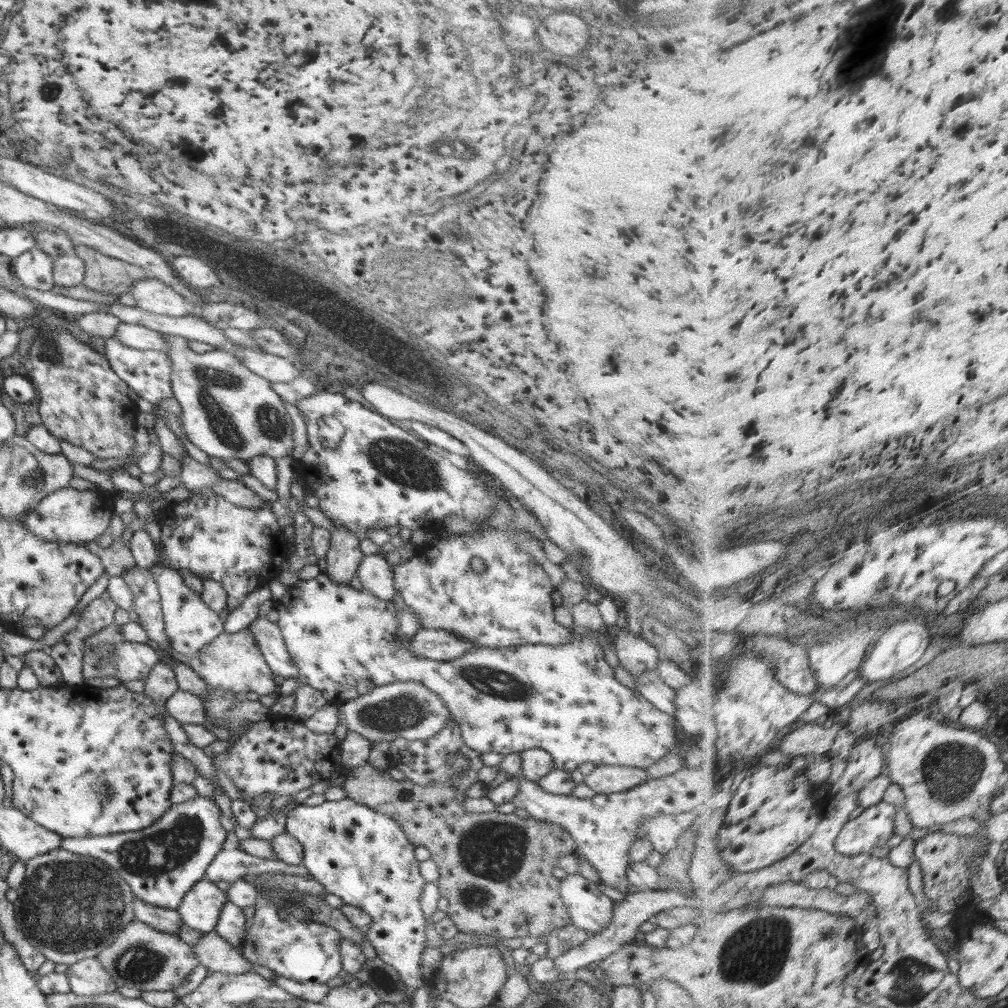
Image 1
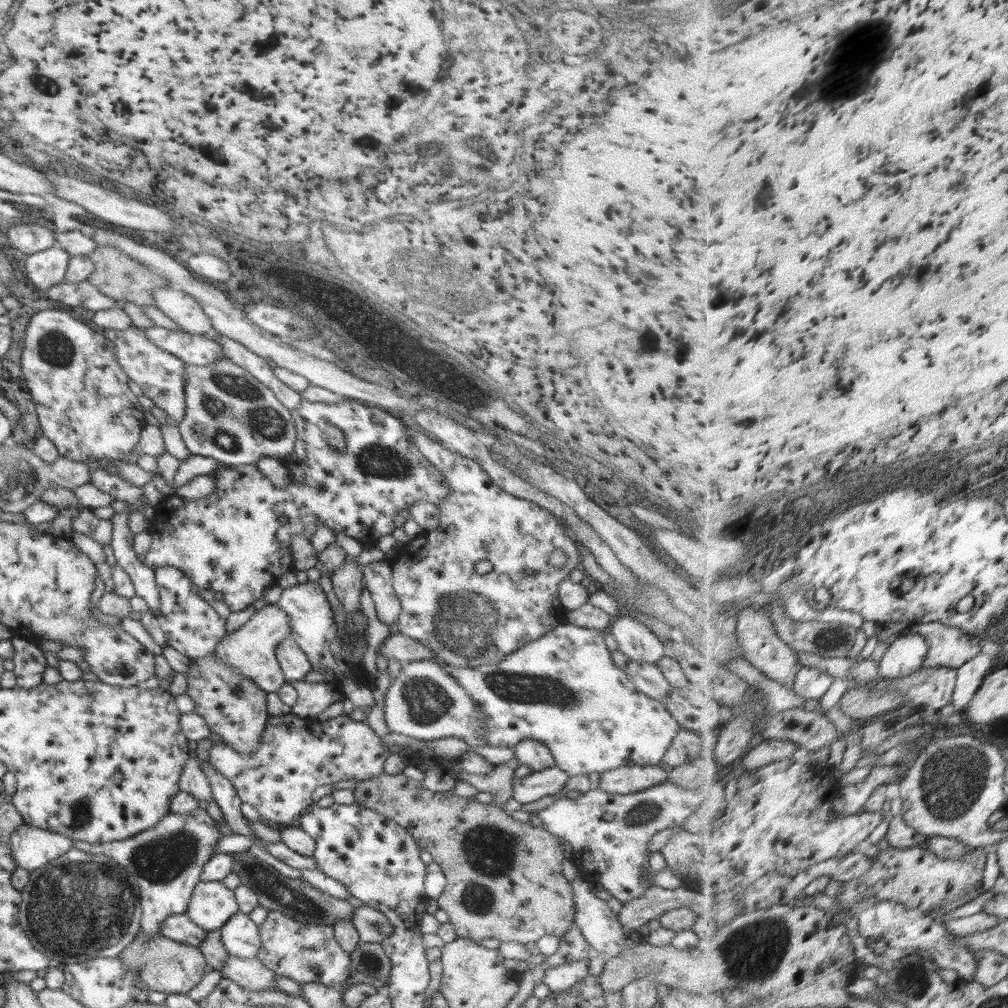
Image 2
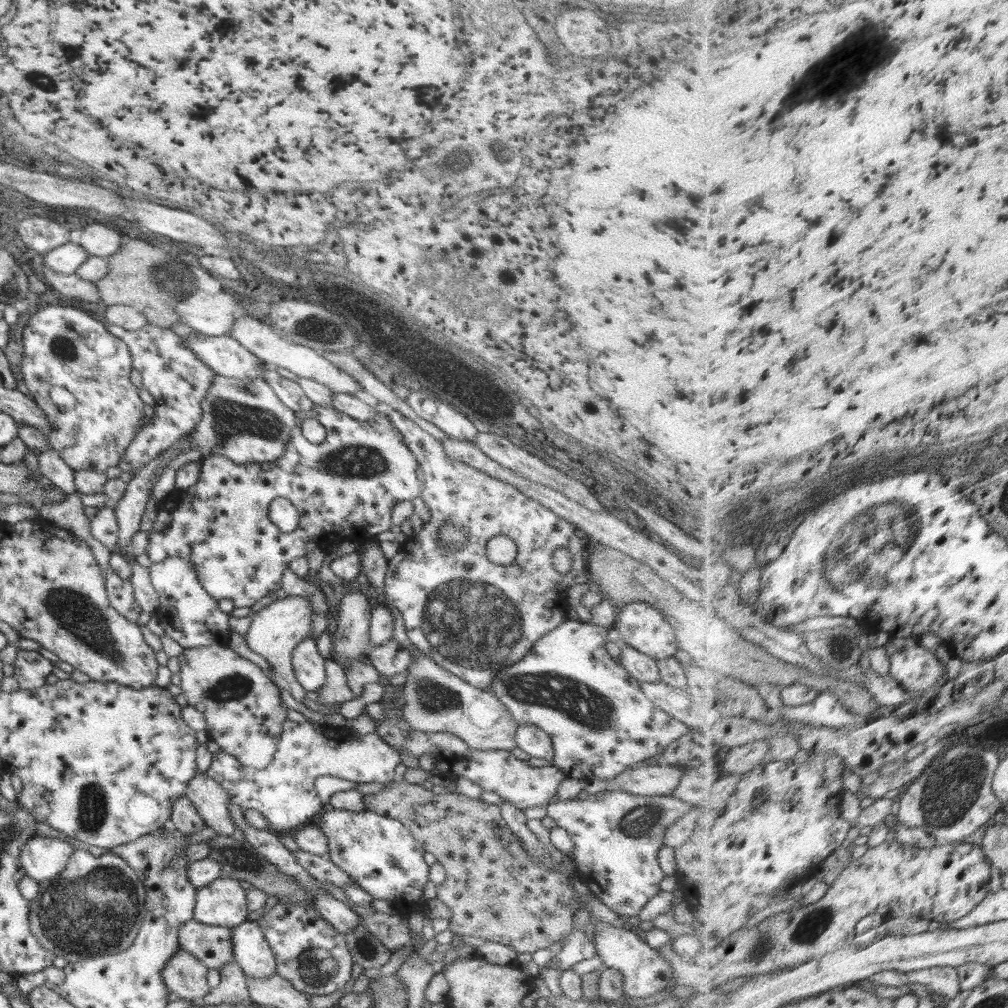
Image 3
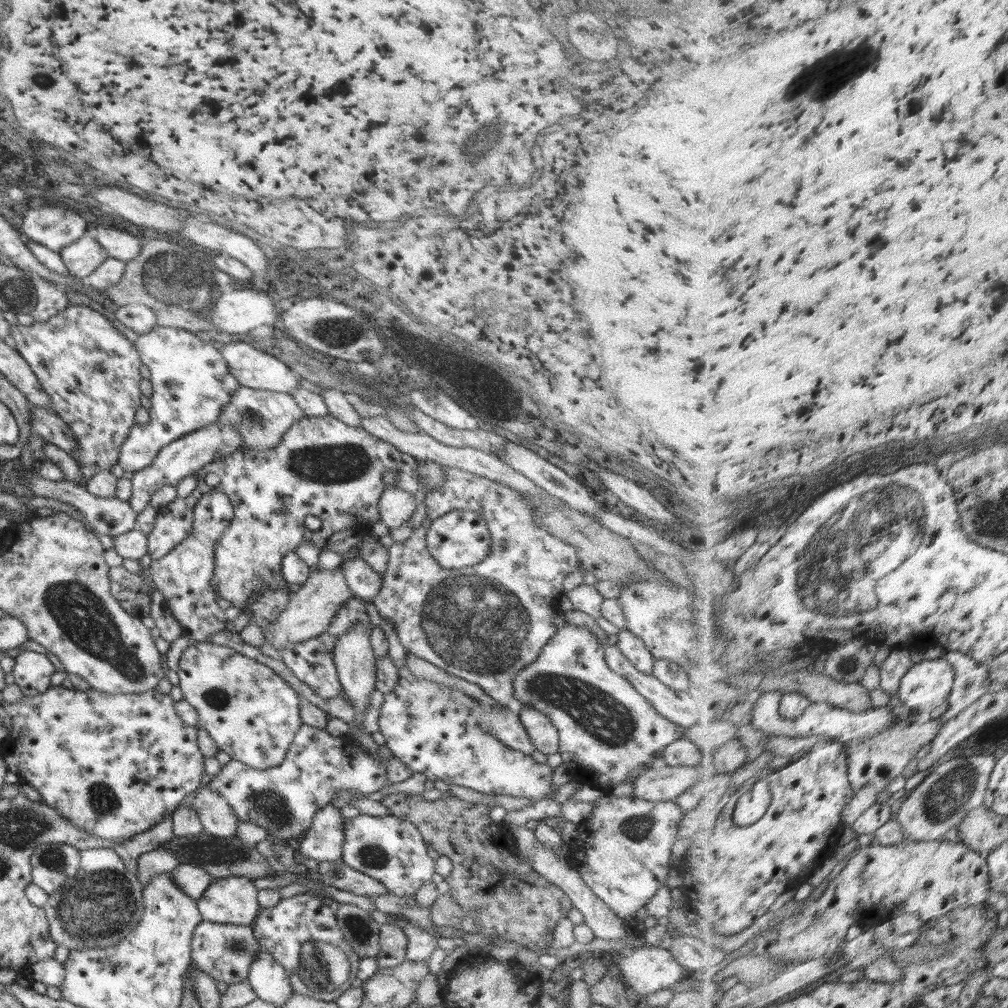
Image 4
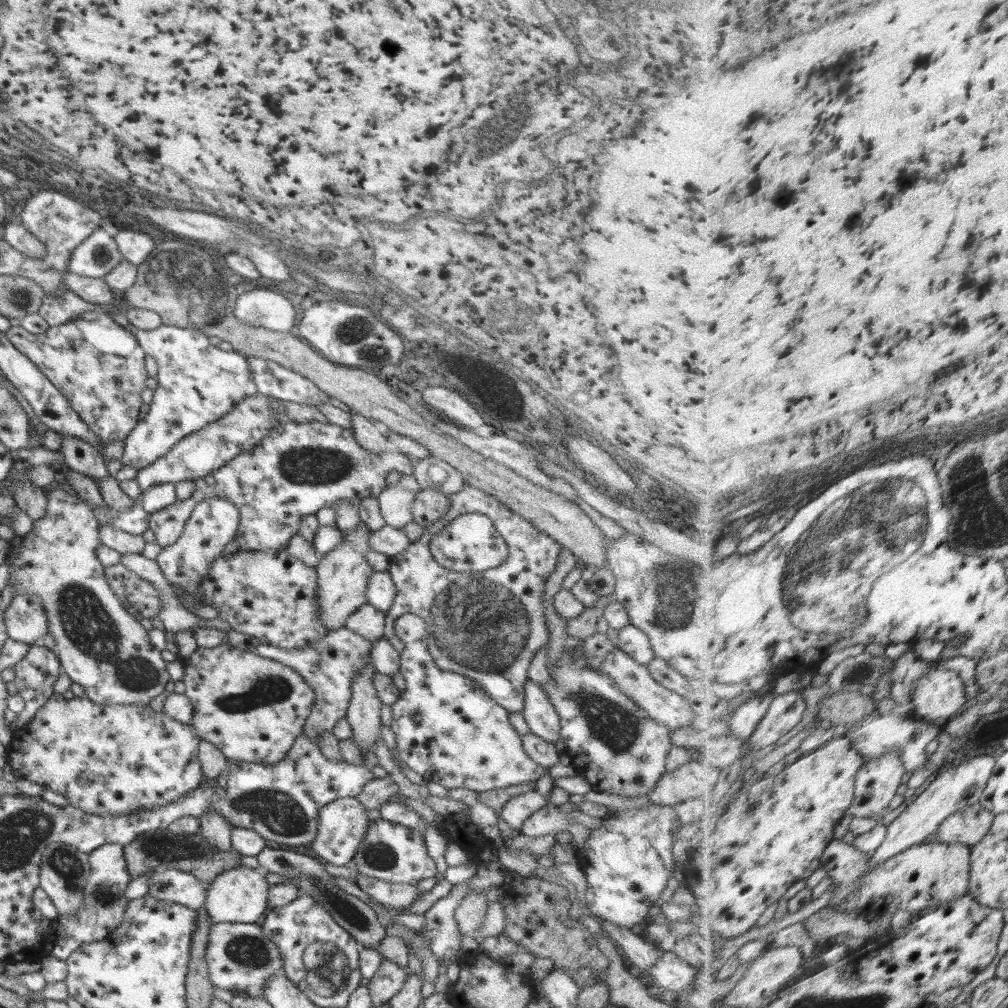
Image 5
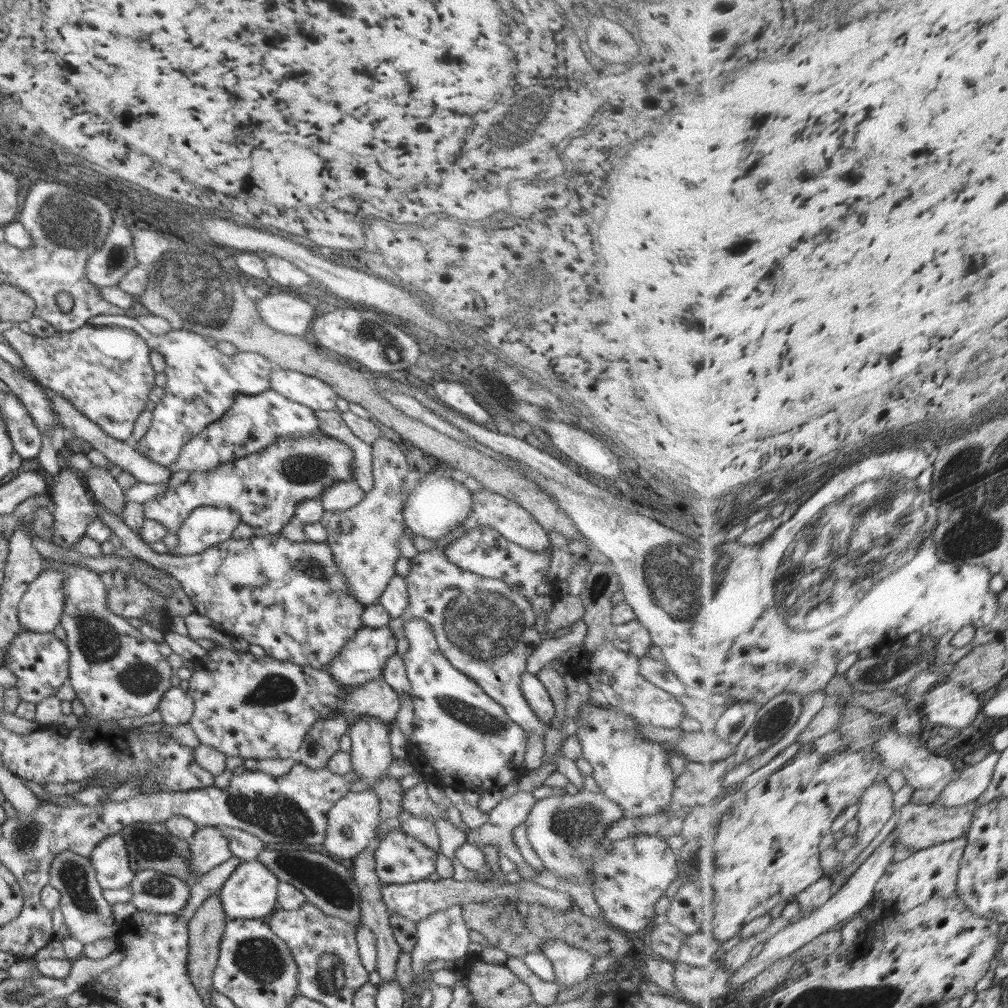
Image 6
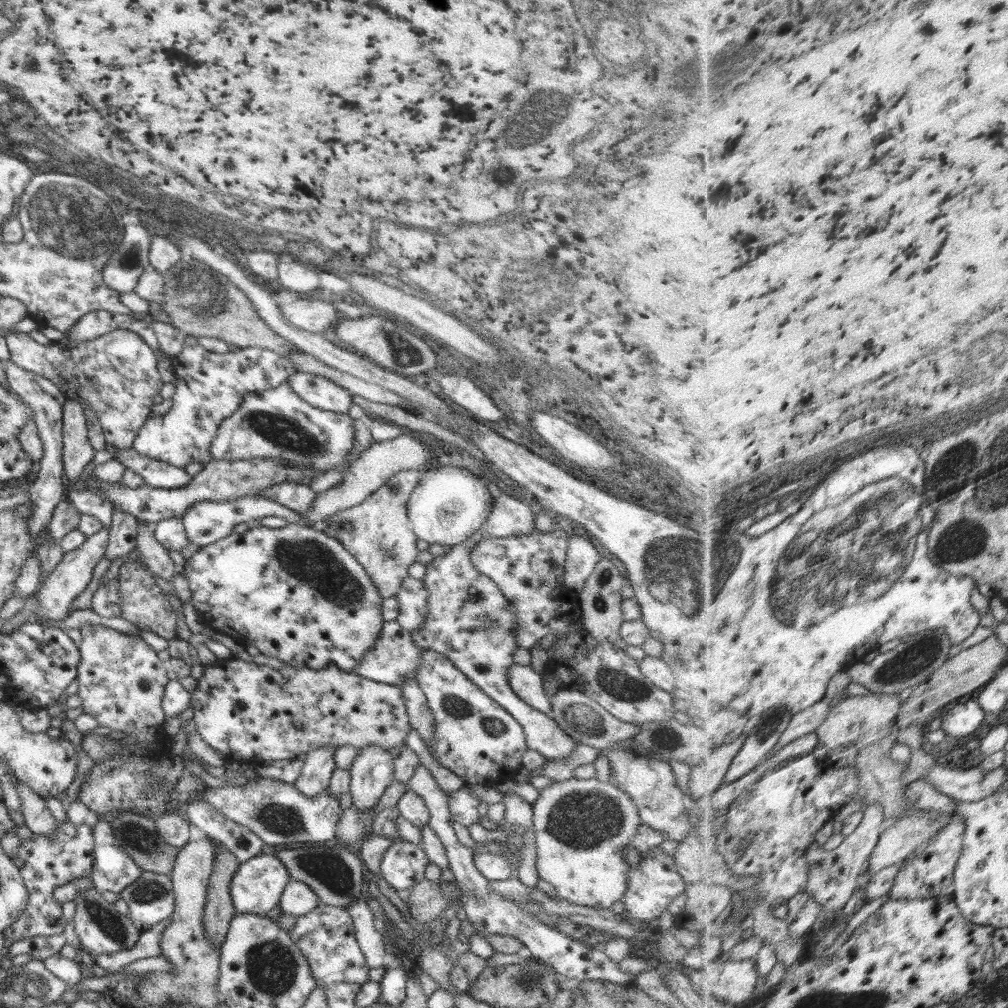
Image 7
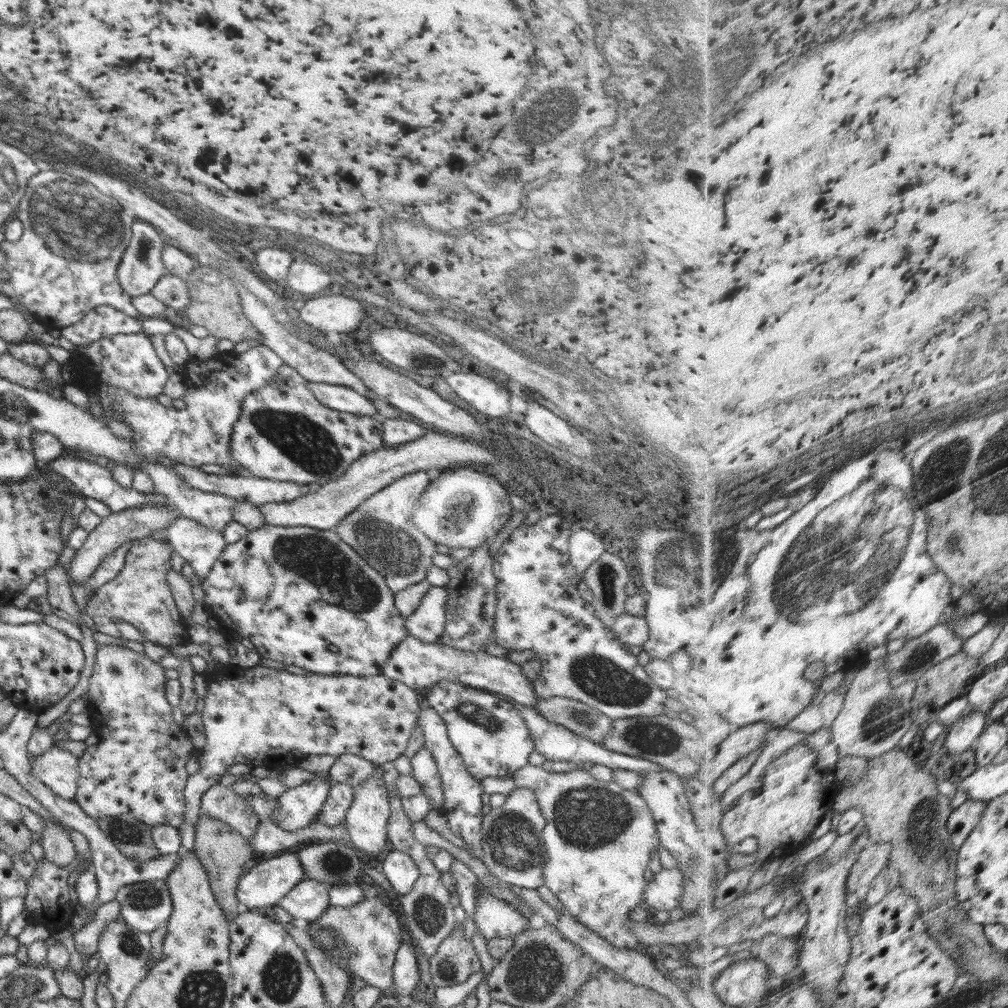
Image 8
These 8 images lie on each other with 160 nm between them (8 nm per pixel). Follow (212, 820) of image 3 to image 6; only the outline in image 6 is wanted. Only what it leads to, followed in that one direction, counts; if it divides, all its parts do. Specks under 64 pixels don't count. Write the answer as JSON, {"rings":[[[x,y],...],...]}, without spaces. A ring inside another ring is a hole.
{"rings":[[[203,826],[196,830],[189,844],[188,864],[193,870],[193,876],[184,880],[188,881],[190,887],[196,880],[200,880],[203,874],[233,857],[228,849],[228,841],[216,826]]]}

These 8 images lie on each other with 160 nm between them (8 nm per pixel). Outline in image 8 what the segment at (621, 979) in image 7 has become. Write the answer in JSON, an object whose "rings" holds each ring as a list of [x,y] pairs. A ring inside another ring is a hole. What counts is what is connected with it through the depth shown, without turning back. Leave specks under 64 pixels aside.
{"rings":[[[426,748],[418,750],[418,753],[416,756],[412,756],[410,762],[412,762],[412,772],[410,775],[416,778],[416,782],[422,788],[422,792],[431,800],[433,809],[445,816],[441,777],[430,750]],[[478,881],[475,889],[477,930],[484,934],[484,938],[514,938],[530,928],[529,919],[511,904],[489,894],[486,884]]]}

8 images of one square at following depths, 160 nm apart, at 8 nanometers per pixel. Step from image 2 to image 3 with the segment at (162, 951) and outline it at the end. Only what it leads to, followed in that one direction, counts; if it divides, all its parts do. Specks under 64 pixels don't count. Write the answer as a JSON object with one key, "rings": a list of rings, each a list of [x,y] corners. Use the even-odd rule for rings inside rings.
{"rings":[[[179,948],[160,972],[166,988],[180,998],[200,1002],[208,994],[208,969],[198,958]]]}

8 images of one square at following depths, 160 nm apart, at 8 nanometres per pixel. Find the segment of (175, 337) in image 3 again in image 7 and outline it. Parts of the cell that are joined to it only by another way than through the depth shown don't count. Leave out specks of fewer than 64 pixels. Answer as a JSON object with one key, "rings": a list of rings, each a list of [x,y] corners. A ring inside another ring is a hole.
{"rings":[[[98,310],[84,314],[74,326],[70,328],[67,335],[74,340],[94,340],[103,334],[108,334],[116,329],[128,330],[140,335],[150,348],[157,350],[159,342],[150,322],[136,320],[133,314],[120,314]],[[196,337],[185,338],[183,352],[176,358],[171,358],[172,370],[176,377],[175,395],[172,409],[164,415],[147,417],[140,427],[133,442],[133,449],[140,454],[149,456],[185,468],[192,463],[208,464],[211,461],[210,447],[213,438],[217,436],[219,426],[225,418],[234,414],[246,393],[259,393],[270,388],[277,388],[294,374],[295,366],[288,358],[270,349],[246,347],[239,352],[228,351],[224,354],[208,351],[196,341]]]}

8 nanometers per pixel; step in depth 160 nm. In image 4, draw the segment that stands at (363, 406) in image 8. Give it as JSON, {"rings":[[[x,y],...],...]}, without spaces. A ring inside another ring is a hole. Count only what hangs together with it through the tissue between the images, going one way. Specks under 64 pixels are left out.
{"rings":[[[225,339],[225,345],[219,351],[228,363],[230,374],[241,386],[289,395],[300,386],[300,377],[287,364],[247,342]]]}

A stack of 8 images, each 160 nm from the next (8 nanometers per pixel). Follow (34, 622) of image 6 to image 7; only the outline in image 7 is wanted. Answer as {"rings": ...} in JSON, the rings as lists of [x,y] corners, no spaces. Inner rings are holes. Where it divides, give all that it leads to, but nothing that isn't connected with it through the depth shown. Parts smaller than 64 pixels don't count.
{"rings":[[[102,528],[92,536],[87,537],[82,546],[64,554],[59,565],[42,580],[41,589],[38,593],[40,607],[36,609],[34,615],[36,618],[40,617],[47,621],[61,621],[70,614],[72,602],[90,584],[94,568],[102,560],[108,543],[109,529]]]}

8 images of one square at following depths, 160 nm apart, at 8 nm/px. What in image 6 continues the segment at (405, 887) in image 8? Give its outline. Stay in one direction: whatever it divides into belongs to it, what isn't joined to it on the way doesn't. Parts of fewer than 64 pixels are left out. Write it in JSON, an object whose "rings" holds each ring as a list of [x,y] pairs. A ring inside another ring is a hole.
{"rings":[[[390,824],[382,841],[377,843],[374,857],[376,861],[375,871],[382,884],[404,884],[420,882],[427,879],[432,872],[436,872],[438,854],[426,847],[422,842],[400,831],[399,828]]]}

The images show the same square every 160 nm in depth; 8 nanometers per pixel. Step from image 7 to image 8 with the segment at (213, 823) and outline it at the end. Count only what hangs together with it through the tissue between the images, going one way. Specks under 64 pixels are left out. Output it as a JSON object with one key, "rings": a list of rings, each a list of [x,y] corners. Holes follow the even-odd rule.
{"rings":[[[217,783],[210,787],[202,796],[201,815],[220,819],[230,825],[252,846],[259,818],[251,811],[244,796],[234,793],[230,786]]]}

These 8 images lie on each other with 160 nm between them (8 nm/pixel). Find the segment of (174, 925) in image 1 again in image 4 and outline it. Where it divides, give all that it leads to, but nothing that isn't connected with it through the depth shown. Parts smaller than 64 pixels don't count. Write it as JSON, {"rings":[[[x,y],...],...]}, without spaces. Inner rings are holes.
{"rings":[[[203,920],[192,935],[191,957],[195,966],[209,974],[216,983],[225,982],[230,985],[248,979],[250,965],[260,949],[261,945],[251,925],[218,924]]]}

